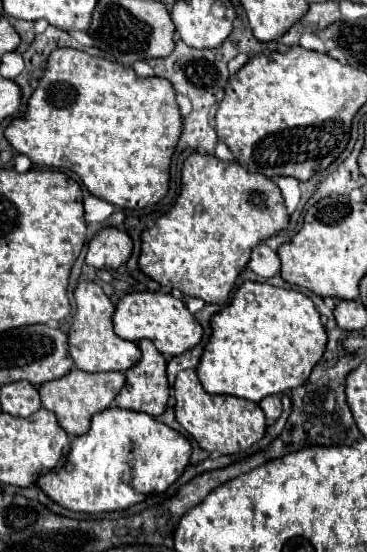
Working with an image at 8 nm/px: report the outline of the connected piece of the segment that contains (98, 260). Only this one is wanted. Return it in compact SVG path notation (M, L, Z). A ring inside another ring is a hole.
M105 227L89 241L85 263L95 269L117 269L129 259L131 249L131 237L125 231Z

